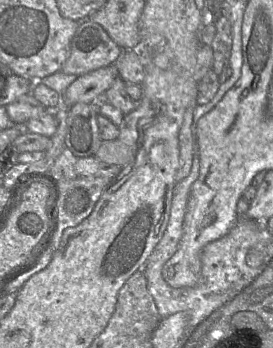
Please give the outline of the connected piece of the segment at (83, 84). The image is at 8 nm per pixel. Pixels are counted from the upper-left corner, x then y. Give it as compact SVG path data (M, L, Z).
M115 65L102 67L87 74L80 75L63 94L64 99L72 106L76 103L98 103L118 77Z

